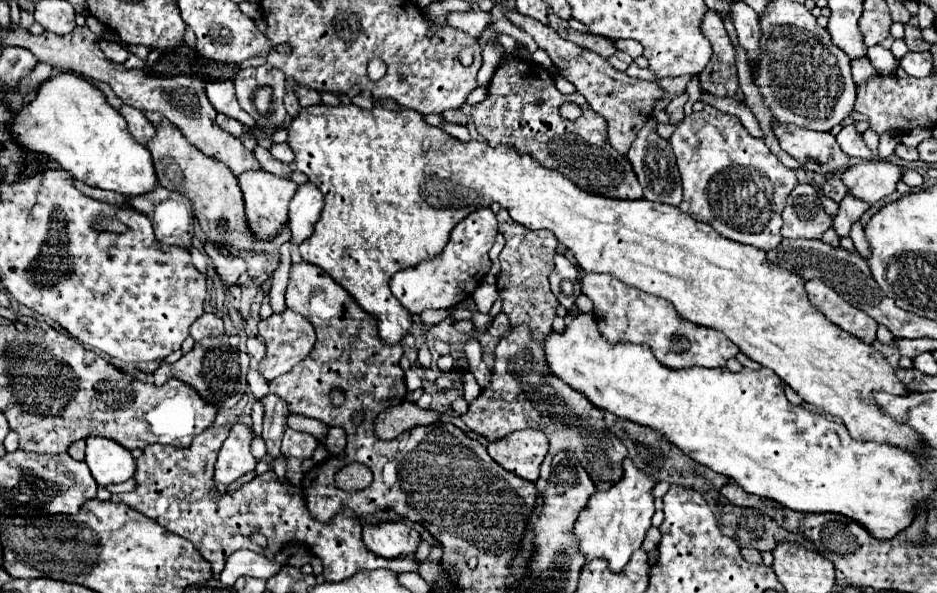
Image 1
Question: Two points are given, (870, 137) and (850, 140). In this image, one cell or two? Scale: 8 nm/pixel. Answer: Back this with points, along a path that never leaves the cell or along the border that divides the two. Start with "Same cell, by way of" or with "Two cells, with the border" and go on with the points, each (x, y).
Two cells, with the border (862, 134), (863, 139), (866, 142), (866, 145), (868, 145), (868, 147), (873, 153), (873, 160)

